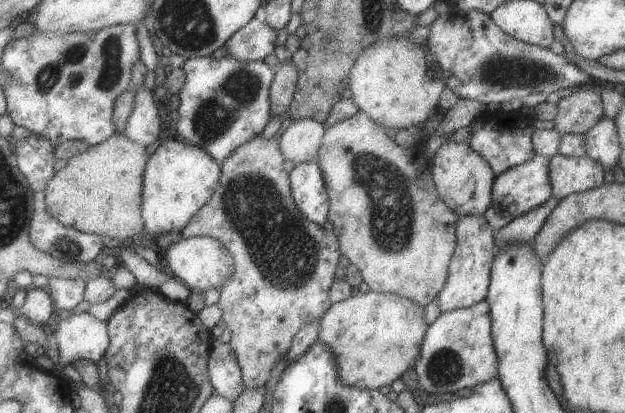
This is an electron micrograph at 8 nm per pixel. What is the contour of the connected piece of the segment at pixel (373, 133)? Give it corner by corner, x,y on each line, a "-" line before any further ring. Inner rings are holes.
438,109
435,113
432,113
425,122
421,122
417,126
419,130
419,136
417,136
417,142
411,144
409,148
400,148
395,144
392,138
388,138
385,134
385,128
369,119
362,111
358,111
350,118
345,118
341,122
335,122
335,124
327,125
323,134
321,144
319,144
317,166
321,170
323,181
327,190
329,200
329,210
327,214
327,221
331,223
333,227
332,232
338,241
338,253
345,256
353,267
357,268
359,274
361,274
362,282
367,284
369,291
379,293
392,293
402,298
407,298
419,304
421,308
425,309
427,304
436,299
437,294
441,292
441,288
445,285
446,277
448,274
448,265
453,256
453,252
456,246
456,223
458,217
445,207
445,202
437,195
437,190
434,188
433,180
431,179
431,163
424,157
423,144
426,139
435,134
439,122
443,118
443,111

